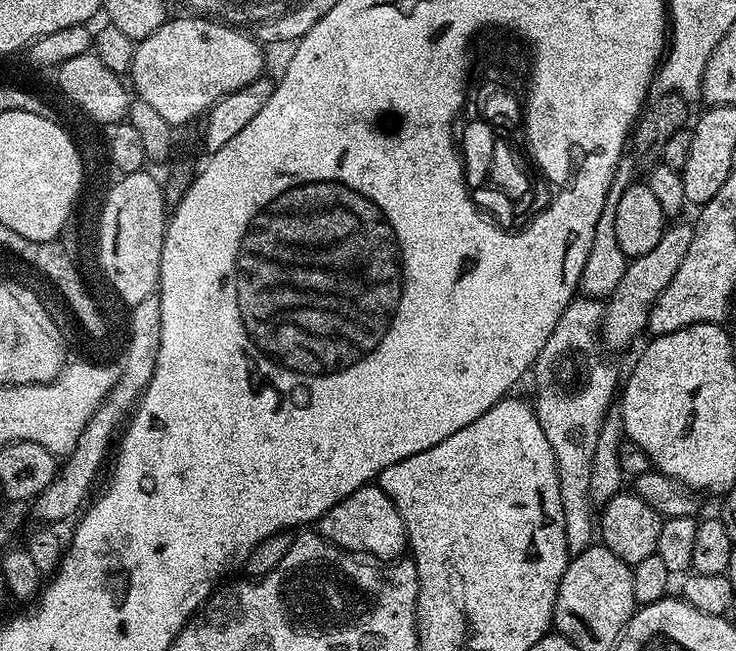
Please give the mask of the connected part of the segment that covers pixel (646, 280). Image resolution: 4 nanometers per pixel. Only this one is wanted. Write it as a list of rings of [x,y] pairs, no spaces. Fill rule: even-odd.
[[[672,222],[665,227],[662,238],[658,238],[655,244],[647,254],[635,257],[627,265],[622,280],[618,282],[617,288],[607,297],[604,306],[604,322],[600,325],[600,334],[602,344],[607,348],[624,348],[627,344],[632,344],[643,333],[648,326],[648,315],[652,309],[652,303],[658,298],[658,294],[662,294],[662,290],[666,290],[666,286],[670,286],[670,278],[674,278],[674,274],[678,274],[678,266],[682,266],[682,258],[686,258],[686,250],[690,247],[690,238],[692,237],[693,225],[676,224],[680,222]]]

